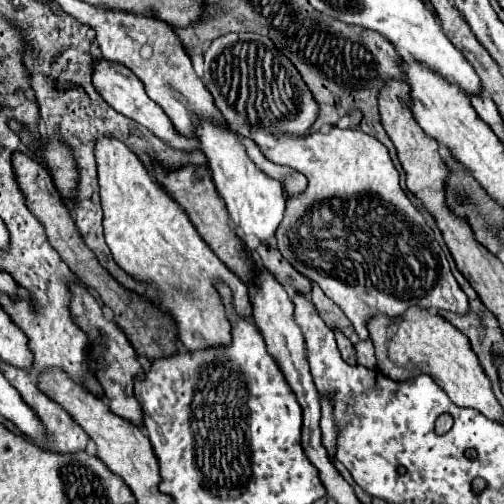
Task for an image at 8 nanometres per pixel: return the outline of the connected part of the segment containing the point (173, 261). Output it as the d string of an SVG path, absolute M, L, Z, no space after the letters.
M100 137L96 143L96 163L104 209L104 237L114 261L132 277L150 283L158 291L160 303L172 313L178 325L178 337L188 351L228 347L232 343L232 325L222 297L216 291L216 283L226 283L230 287L234 311L252 321L248 287L238 281L200 239L184 209L164 187L154 183L154 177L124 143Z

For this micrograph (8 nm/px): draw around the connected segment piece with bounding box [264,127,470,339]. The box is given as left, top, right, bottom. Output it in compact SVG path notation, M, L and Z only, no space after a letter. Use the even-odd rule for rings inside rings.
M332 127L330 131L326 133L308 133L308 135L300 135L300 137L290 137L290 135L284 135L278 139L278 145L274 149L266 149L264 155L272 161L272 163L278 163L278 165L288 165L292 167L294 171L300 171L302 175L308 177L308 187L302 195L298 197L290 197L286 195L286 215L276 231L276 245L278 245L278 251L282 253L282 257L296 269L300 271L304 277L312 279L314 283L318 283L322 287L322 291L344 311L344 315L352 321L356 333L360 339L368 339L368 321L376 315L388 315L388 317L396 317L396 315L402 315L406 309L410 307L420 307L420 309L444 309L444 311L452 311L456 315L464 315L468 309L470 309L470 303L468 303L468 297L466 293L460 289L458 281L454 279L452 271L450 271L450 265L446 261L446 255L442 251L442 247L438 245L438 241L434 239L434 233L432 229L426 225L424 217L420 215L420 211L412 205L412 201L406 197L406 193L402 191L400 187L400 181L398 181L398 171L388 155L388 149L374 137L366 135L364 131L360 129L340 129L340 127Z

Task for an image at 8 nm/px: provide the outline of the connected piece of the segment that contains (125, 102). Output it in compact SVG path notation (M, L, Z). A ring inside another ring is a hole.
M98 61L94 67L94 87L98 89L98 93L110 103L110 107L114 107L118 113L134 119L136 123L144 125L146 129L150 129L158 139L162 139L164 143L168 143L174 149L182 149L182 151L194 151L200 149L198 139L192 137L184 137L180 135L174 125L170 123L168 115L146 95L146 89L142 87L142 81L124 65L120 63L110 63L110 61Z

